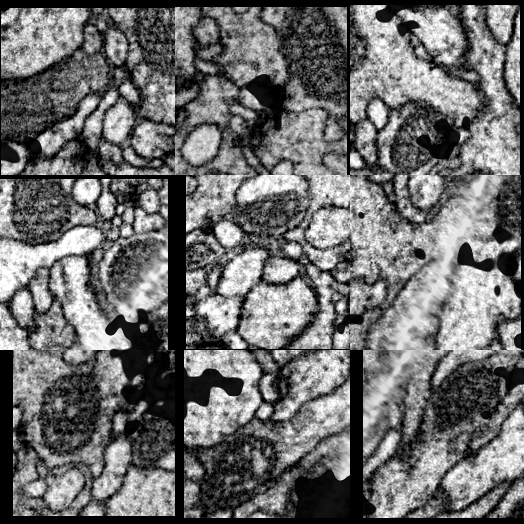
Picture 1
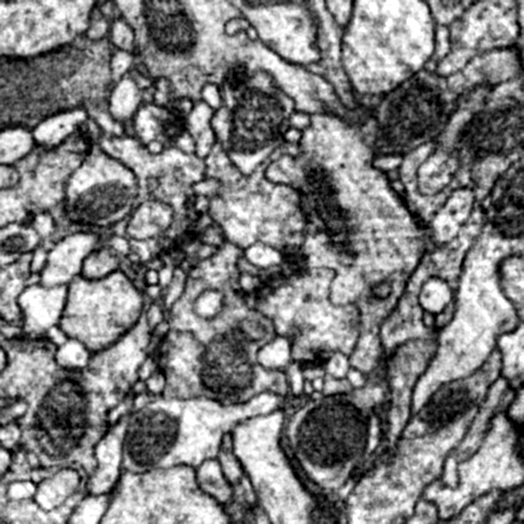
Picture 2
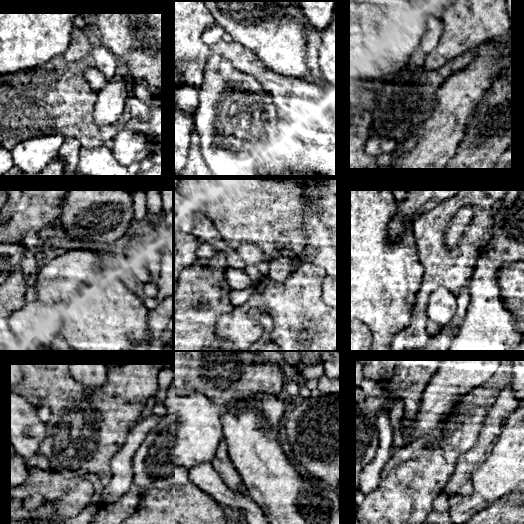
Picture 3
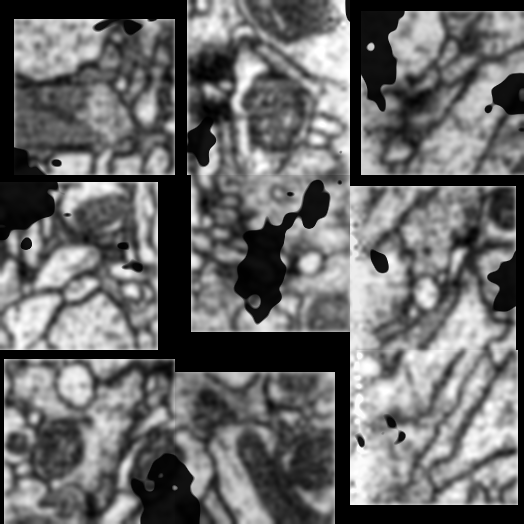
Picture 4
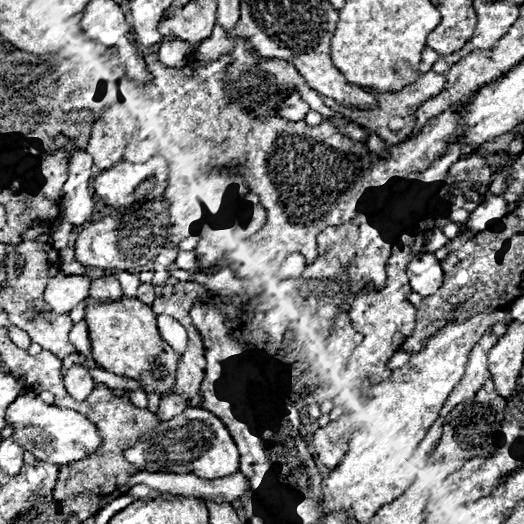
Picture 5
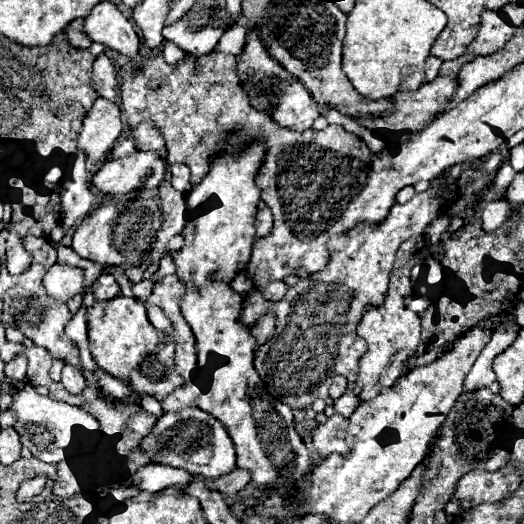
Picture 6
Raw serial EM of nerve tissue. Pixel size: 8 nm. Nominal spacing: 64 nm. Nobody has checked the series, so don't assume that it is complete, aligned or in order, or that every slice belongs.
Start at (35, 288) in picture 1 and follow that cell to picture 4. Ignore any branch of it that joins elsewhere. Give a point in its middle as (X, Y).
(214, 506)

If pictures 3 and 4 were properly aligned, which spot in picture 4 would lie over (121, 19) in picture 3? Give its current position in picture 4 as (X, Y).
(155, 30)

